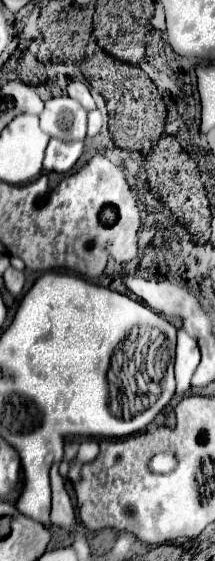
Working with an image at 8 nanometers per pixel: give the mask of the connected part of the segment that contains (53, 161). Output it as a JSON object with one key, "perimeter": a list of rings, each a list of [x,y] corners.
{"perimeter":[[[52,138],[46,148],[44,170],[58,172],[58,174],[70,172],[82,154],[82,148],[84,148],[82,142],[60,142]]]}

